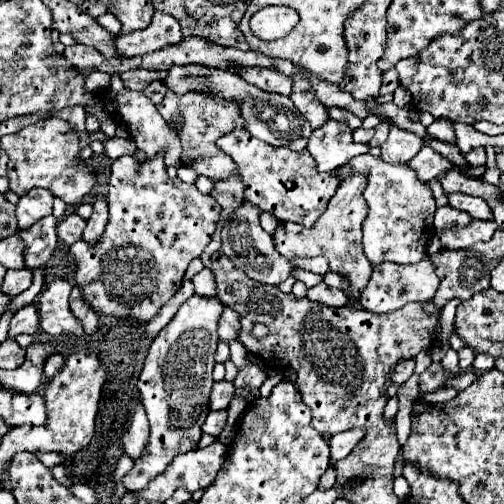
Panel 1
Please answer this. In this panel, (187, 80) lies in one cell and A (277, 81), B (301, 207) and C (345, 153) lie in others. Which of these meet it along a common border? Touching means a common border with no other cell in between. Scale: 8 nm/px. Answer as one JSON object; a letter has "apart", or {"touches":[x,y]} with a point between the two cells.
{"A":{"touches":[261,89]},"B":{"touches":[271,144]},"C":{"touches":[308,137]}}

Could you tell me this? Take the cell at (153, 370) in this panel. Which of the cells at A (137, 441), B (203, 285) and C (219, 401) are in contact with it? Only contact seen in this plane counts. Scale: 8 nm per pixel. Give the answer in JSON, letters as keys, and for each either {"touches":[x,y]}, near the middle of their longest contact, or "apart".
{"A":{"touches":[149,430]},"B":{"touches":[203,296]},"C":{"touches":[209,396]}}

